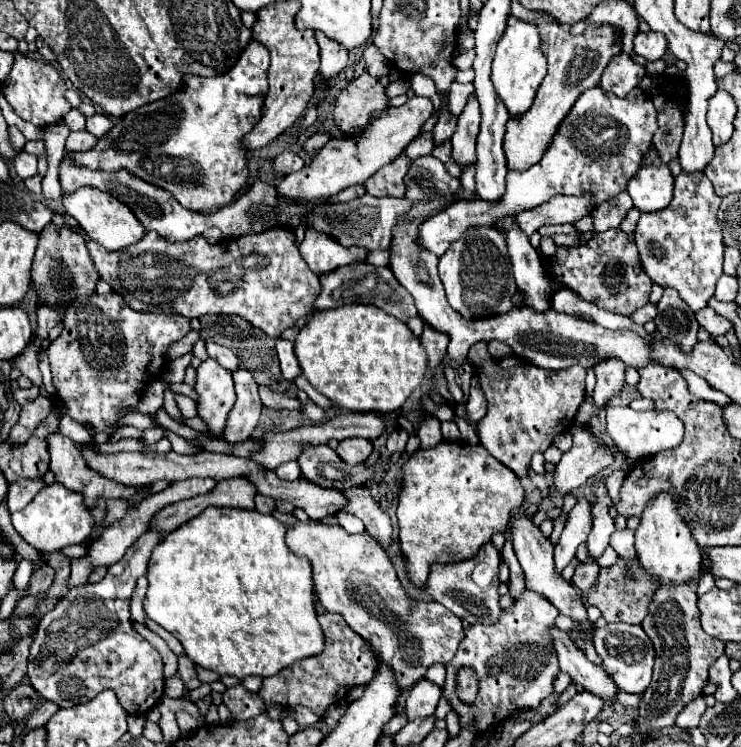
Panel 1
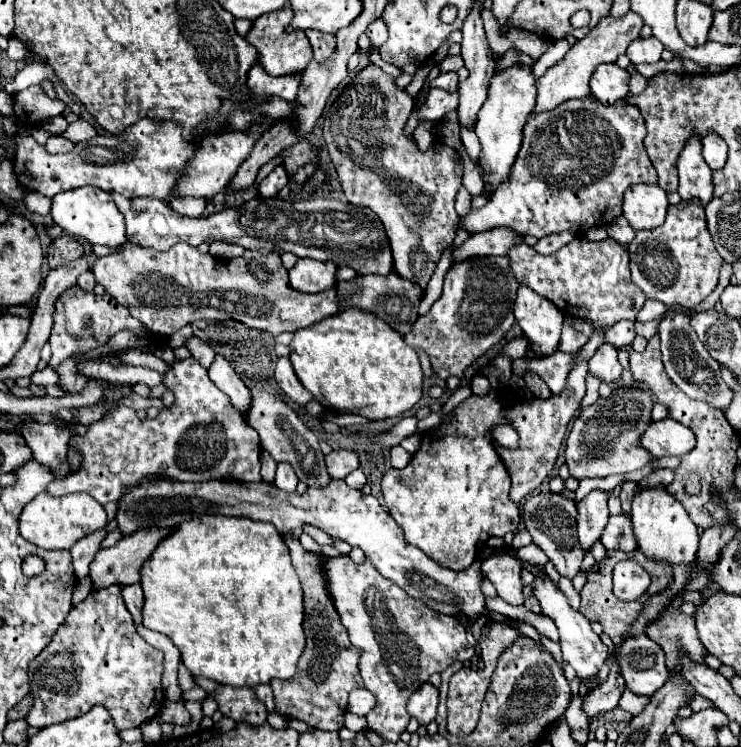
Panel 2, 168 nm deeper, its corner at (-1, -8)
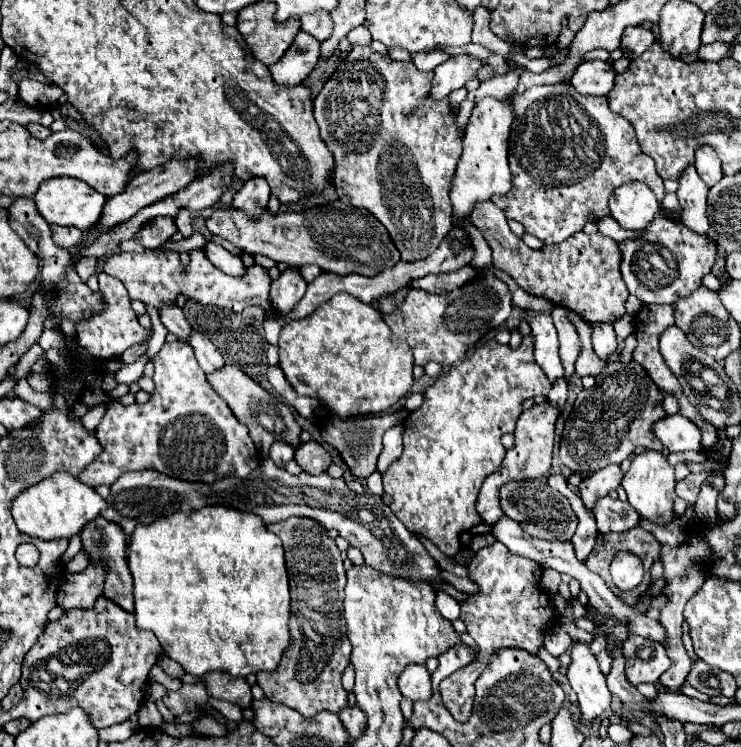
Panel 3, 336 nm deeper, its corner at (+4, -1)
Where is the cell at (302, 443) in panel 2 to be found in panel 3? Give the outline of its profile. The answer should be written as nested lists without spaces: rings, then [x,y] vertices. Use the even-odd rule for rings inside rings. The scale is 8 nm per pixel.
[[[225,366],[221,368],[221,372],[211,372],[207,374],[207,382],[211,384],[211,388],[217,390],[217,394],[227,402],[227,406],[231,408],[231,412],[235,414],[235,418],[239,422],[243,422],[249,428],[249,436],[253,438],[255,446],[259,448],[261,456],[269,454],[269,446],[275,440],[283,440],[289,442],[291,446],[299,446],[299,434],[301,428],[295,422],[291,410],[287,404],[279,402],[277,398],[273,398],[267,390],[263,390],[255,380],[251,380],[245,372],[241,372],[235,366]]]

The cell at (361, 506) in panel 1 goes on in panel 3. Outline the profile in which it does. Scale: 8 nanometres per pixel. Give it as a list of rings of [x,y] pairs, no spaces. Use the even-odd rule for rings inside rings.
[[[265,458],[261,462],[261,466],[257,470],[253,470],[245,480],[243,478],[223,478],[217,484],[183,482],[183,480],[177,480],[177,478],[161,476],[161,472],[153,472],[153,470],[149,470],[149,472],[127,472],[125,476],[121,476],[121,480],[117,480],[117,484],[111,484],[111,494],[107,498],[107,508],[105,508],[105,512],[101,512],[101,516],[111,520],[111,522],[121,524],[121,528],[129,536],[135,530],[135,526],[149,524],[159,516],[175,514],[177,510],[191,512],[191,510],[197,510],[197,508],[203,508],[203,506],[215,506],[215,504],[237,508],[237,510],[243,510],[243,512],[253,512],[253,514],[261,516],[265,524],[287,520],[291,516],[307,516],[307,518],[317,520],[325,528],[335,528],[339,532],[339,536],[343,536],[351,546],[355,546],[363,552],[367,566],[371,566],[371,568],[375,568],[383,574],[409,576],[413,580],[427,580],[427,582],[429,582],[431,576],[439,578],[437,562],[429,556],[429,552],[423,548],[423,544],[417,540],[417,536],[413,532],[409,532],[405,528],[405,524],[391,512],[391,508],[383,504],[381,498],[375,498],[371,494],[355,494],[347,488],[343,478],[335,480],[335,478],[327,476],[325,472],[317,474],[317,476],[309,476],[305,472],[293,476],[285,468],[277,468],[271,458]]]

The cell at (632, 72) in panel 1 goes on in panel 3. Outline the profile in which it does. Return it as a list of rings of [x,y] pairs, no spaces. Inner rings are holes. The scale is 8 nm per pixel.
[[[587,60],[575,68],[569,84],[581,94],[607,96],[607,92],[613,88],[613,80],[615,80],[615,70],[611,62]]]

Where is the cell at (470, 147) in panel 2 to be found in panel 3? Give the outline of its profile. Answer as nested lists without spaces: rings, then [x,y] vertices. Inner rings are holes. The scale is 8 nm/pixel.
[[[521,66],[515,68],[515,70],[509,70],[505,76],[497,76],[497,78],[491,78],[491,80],[485,80],[481,82],[481,86],[473,92],[469,92],[469,100],[481,100],[485,96],[491,96],[495,100],[507,100],[511,98],[511,94],[515,92],[515,86],[517,86],[517,80],[519,80],[519,74],[521,74]]]

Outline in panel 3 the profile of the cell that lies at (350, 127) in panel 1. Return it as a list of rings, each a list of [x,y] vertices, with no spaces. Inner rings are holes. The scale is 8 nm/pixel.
[[[353,46],[349,50],[349,54],[345,56],[345,60],[337,66],[337,70],[331,74],[331,78],[325,82],[325,86],[321,88],[321,92],[315,98],[315,120],[321,128],[321,138],[325,140],[325,144],[329,146],[329,150],[335,156],[337,168],[333,174],[333,186],[339,194],[339,200],[343,200],[345,204],[357,206],[357,208],[367,208],[391,234],[395,246],[401,252],[401,260],[421,260],[423,256],[429,256],[433,250],[437,250],[437,246],[441,244],[441,240],[449,234],[451,230],[451,200],[449,200],[449,190],[451,190],[451,180],[457,168],[457,160],[461,156],[461,142],[463,142],[463,132],[457,128],[457,110],[449,104],[449,100],[433,100],[429,96],[429,88],[431,88],[431,80],[433,80],[433,72],[421,72],[417,70],[411,62],[397,62],[391,60],[385,54],[373,52],[371,46]]]

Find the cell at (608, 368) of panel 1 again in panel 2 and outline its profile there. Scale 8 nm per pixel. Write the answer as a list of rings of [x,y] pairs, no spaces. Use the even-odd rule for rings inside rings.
[[[602,343],[588,361],[588,371],[596,375],[602,383],[616,387],[622,375],[622,365],[618,363],[618,349],[610,343]]]

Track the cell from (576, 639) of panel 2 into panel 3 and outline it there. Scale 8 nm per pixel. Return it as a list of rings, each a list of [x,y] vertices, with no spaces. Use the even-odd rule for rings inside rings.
[[[587,644],[571,646],[571,664],[567,670],[567,680],[577,694],[579,720],[589,726],[595,718],[599,718],[611,704],[611,692],[607,690],[605,676],[601,674],[595,656],[591,654]]]

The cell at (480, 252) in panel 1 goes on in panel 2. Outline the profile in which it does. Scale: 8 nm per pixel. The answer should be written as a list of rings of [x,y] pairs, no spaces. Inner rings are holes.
[[[494,255],[464,259],[450,267],[440,299],[414,323],[410,335],[404,335],[404,341],[414,349],[422,347],[432,361],[434,373],[444,381],[450,375],[462,377],[464,369],[498,343],[512,327],[516,289],[518,281],[514,279],[514,271],[510,271],[510,259]]]

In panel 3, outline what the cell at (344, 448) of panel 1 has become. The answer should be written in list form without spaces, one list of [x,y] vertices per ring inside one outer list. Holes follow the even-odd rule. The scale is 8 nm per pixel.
[[[315,440],[299,444],[295,448],[293,458],[301,466],[301,470],[307,474],[321,474],[331,464],[331,454],[321,444],[317,444]]]

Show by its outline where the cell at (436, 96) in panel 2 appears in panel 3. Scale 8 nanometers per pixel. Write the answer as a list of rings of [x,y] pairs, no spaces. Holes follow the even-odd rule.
[[[457,54],[445,60],[435,68],[435,78],[431,86],[431,96],[435,100],[441,100],[449,96],[449,92],[465,86],[465,82],[477,78],[477,72],[485,66],[483,60],[479,60],[473,54]]]

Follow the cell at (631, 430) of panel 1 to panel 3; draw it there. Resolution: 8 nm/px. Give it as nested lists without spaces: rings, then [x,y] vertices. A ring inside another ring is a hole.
[[[681,414],[659,420],[653,426],[653,432],[671,452],[701,450],[701,430]]]

